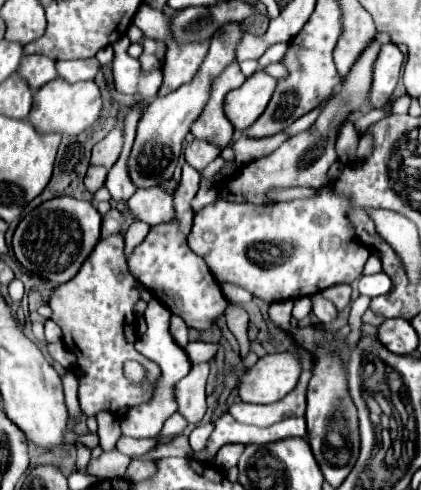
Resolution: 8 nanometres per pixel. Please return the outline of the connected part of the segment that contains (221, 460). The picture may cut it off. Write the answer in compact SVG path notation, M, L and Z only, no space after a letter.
M224 444L218 454L216 454L216 464L222 468L222 470L228 470L232 466L238 464L238 458L242 456L244 452L244 444Z

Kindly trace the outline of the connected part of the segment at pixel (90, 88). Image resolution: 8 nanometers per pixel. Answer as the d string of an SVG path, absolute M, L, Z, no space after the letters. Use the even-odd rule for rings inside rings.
M56 78L56 80L44 84L36 92L32 110L28 114L28 122L40 134L56 132L56 134L76 136L76 134L80 134L82 130L86 130L88 126L92 126L98 120L100 110L102 110L102 98L100 98L100 90L98 90L94 80L70 84L70 82L62 80L62 78Z

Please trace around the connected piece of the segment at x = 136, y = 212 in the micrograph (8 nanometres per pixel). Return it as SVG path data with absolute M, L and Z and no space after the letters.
M160 188L152 190L136 190L136 194L126 202L128 214L136 220L148 222L150 226L156 226L160 222L172 220L172 196L166 194Z

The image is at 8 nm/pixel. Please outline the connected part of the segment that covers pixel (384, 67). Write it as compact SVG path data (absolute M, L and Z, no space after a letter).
M388 42L382 46L378 60L374 64L374 84L370 90L370 102L374 108L382 108L388 102L390 94L398 84L402 62L404 56L396 44Z

